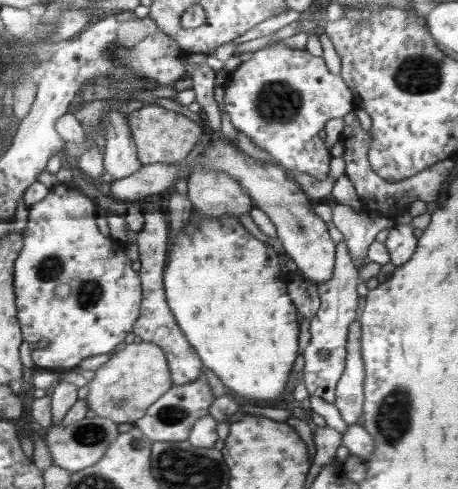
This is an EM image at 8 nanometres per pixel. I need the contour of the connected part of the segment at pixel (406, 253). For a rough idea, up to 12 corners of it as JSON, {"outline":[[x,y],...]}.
{"outline":[[412,223],[390,228],[384,242],[390,263],[407,264],[415,253]]}

